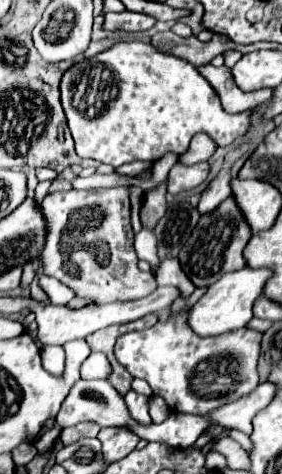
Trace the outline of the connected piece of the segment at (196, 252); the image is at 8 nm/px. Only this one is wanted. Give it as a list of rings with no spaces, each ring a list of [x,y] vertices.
[[[230,195],[212,213],[206,213],[200,217],[190,239],[180,249],[178,259],[180,259],[182,271],[190,277],[190,281],[196,287],[210,287],[224,273],[242,269],[246,265],[242,251],[250,241],[250,237],[252,237],[250,225],[246,223],[246,219],[242,219],[242,211],[238,211],[238,203],[234,203],[234,195]]]

